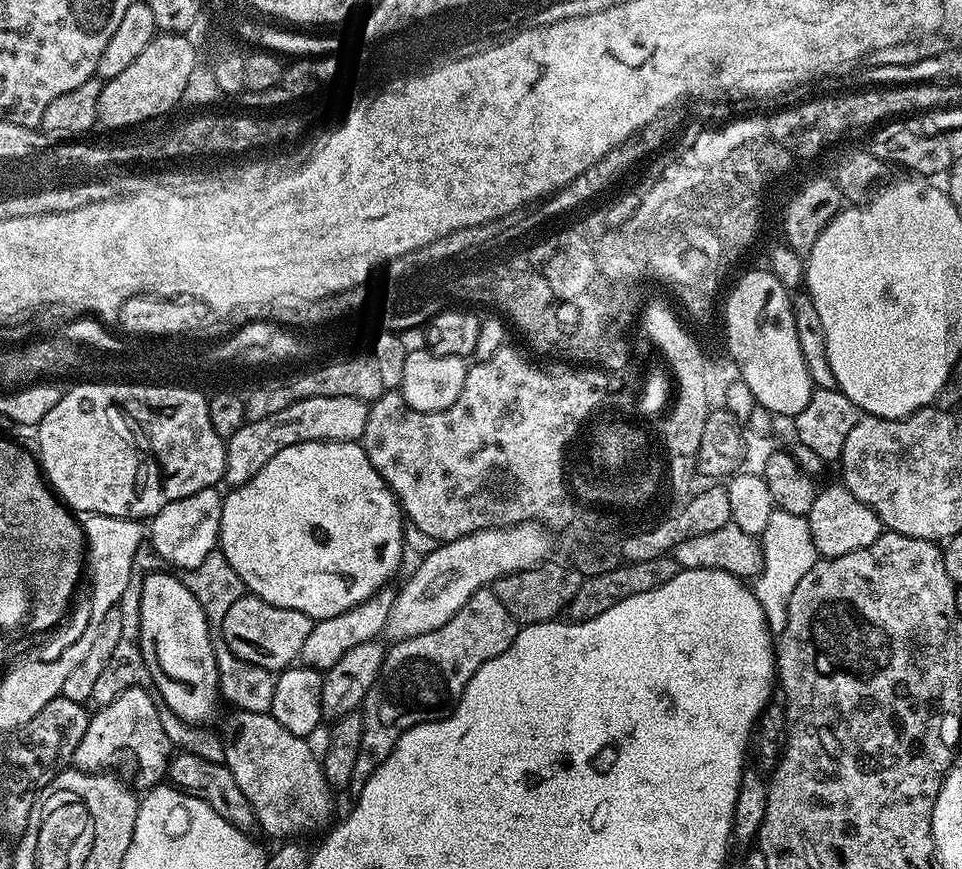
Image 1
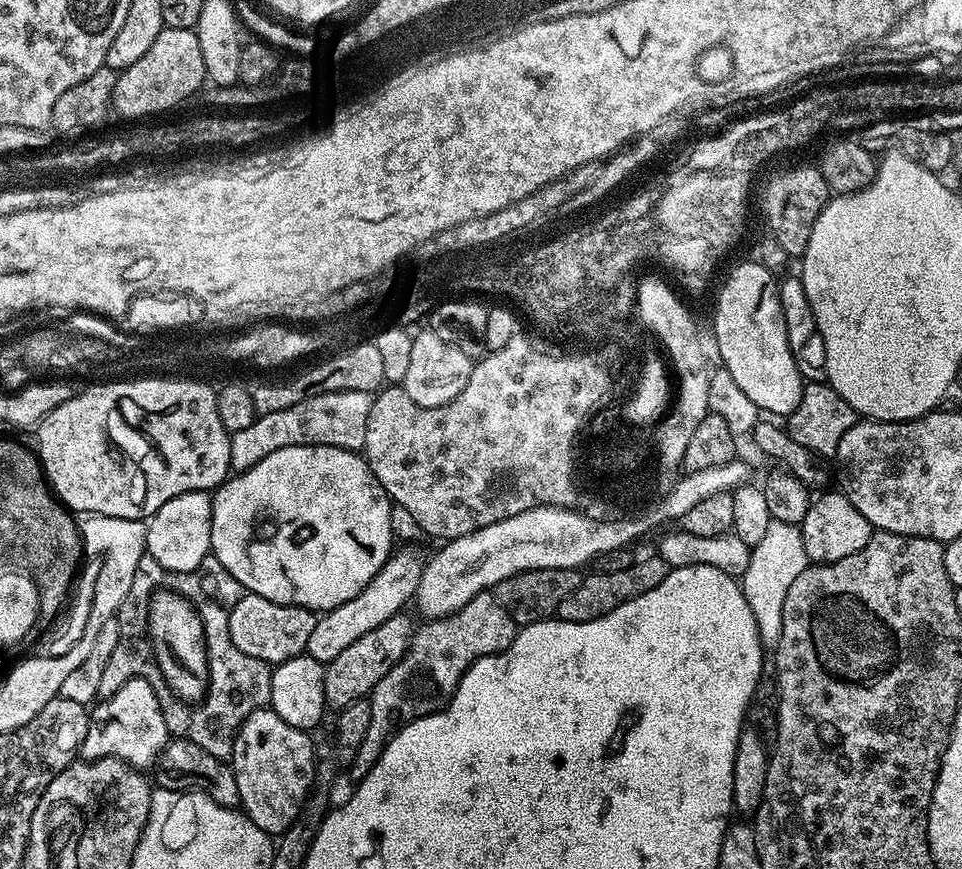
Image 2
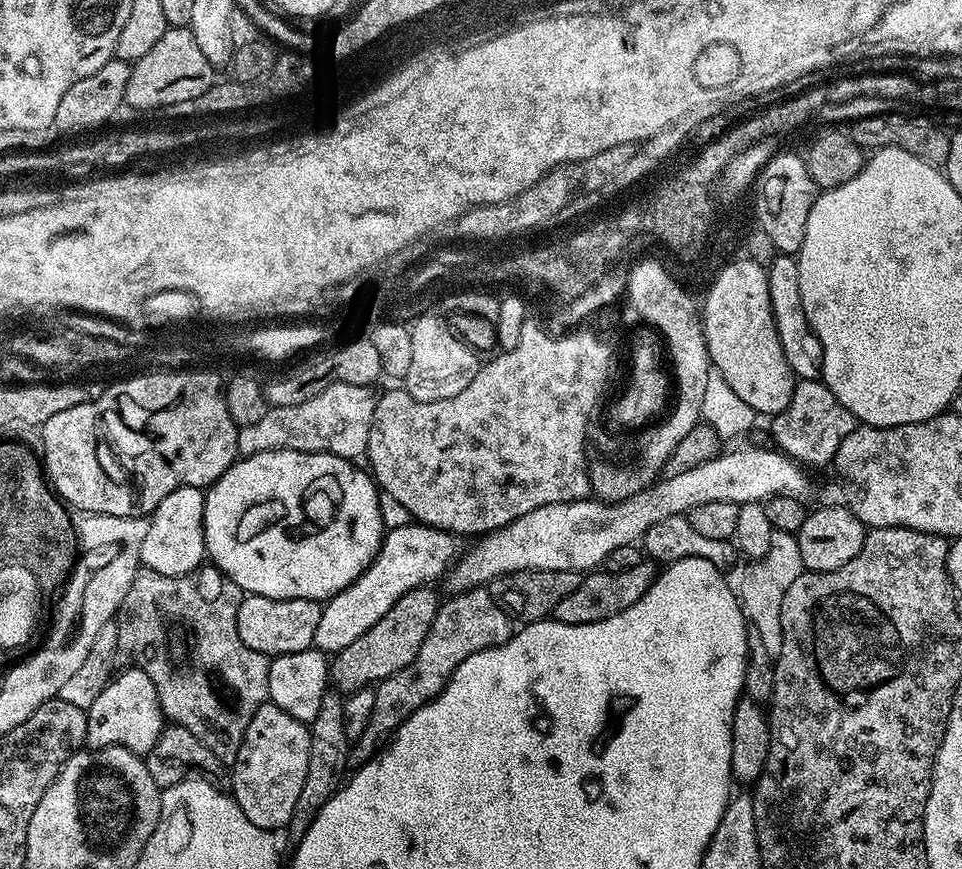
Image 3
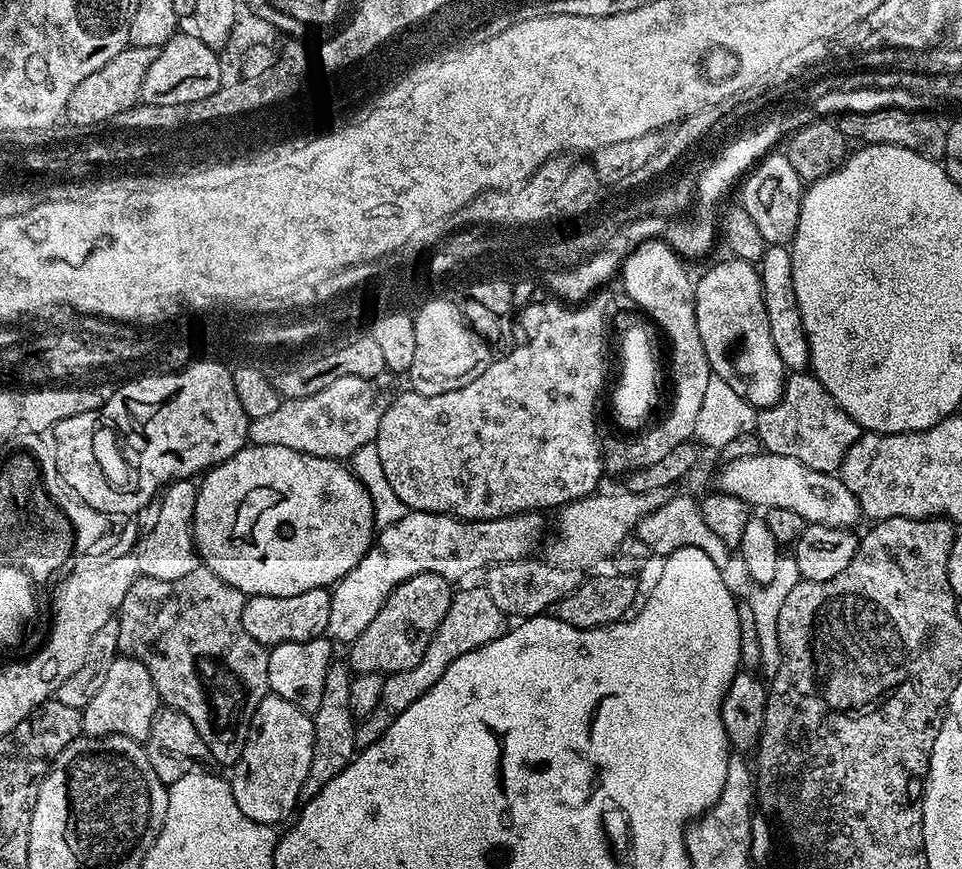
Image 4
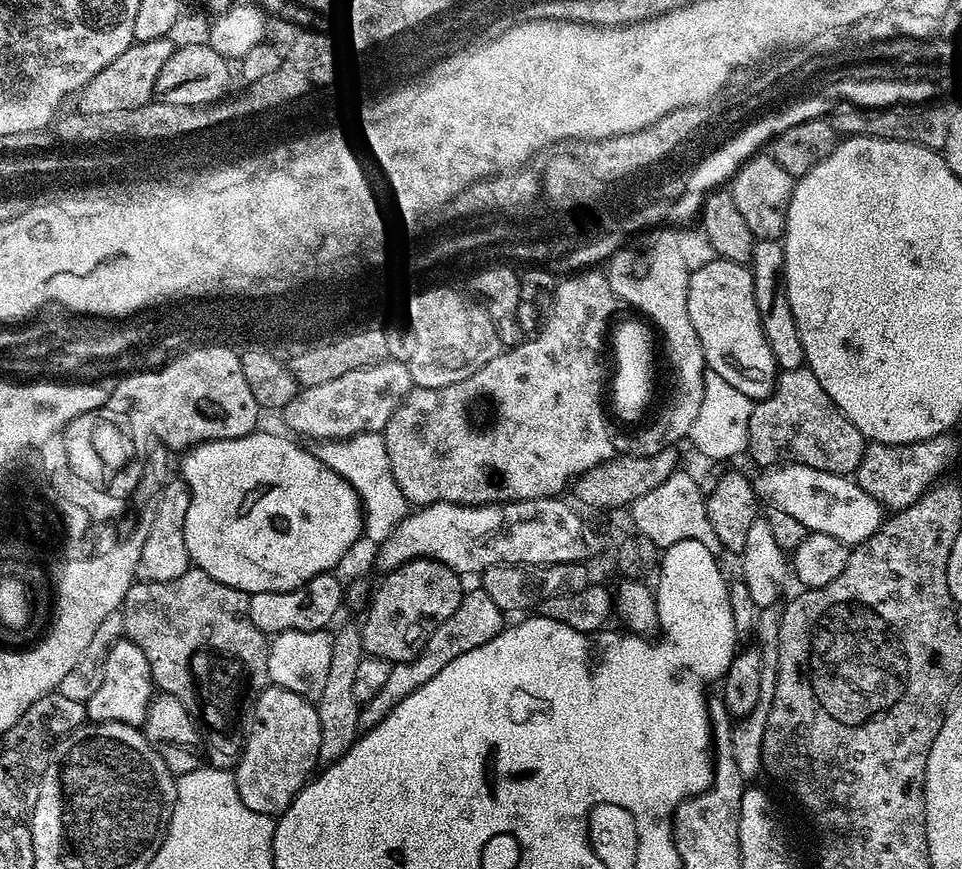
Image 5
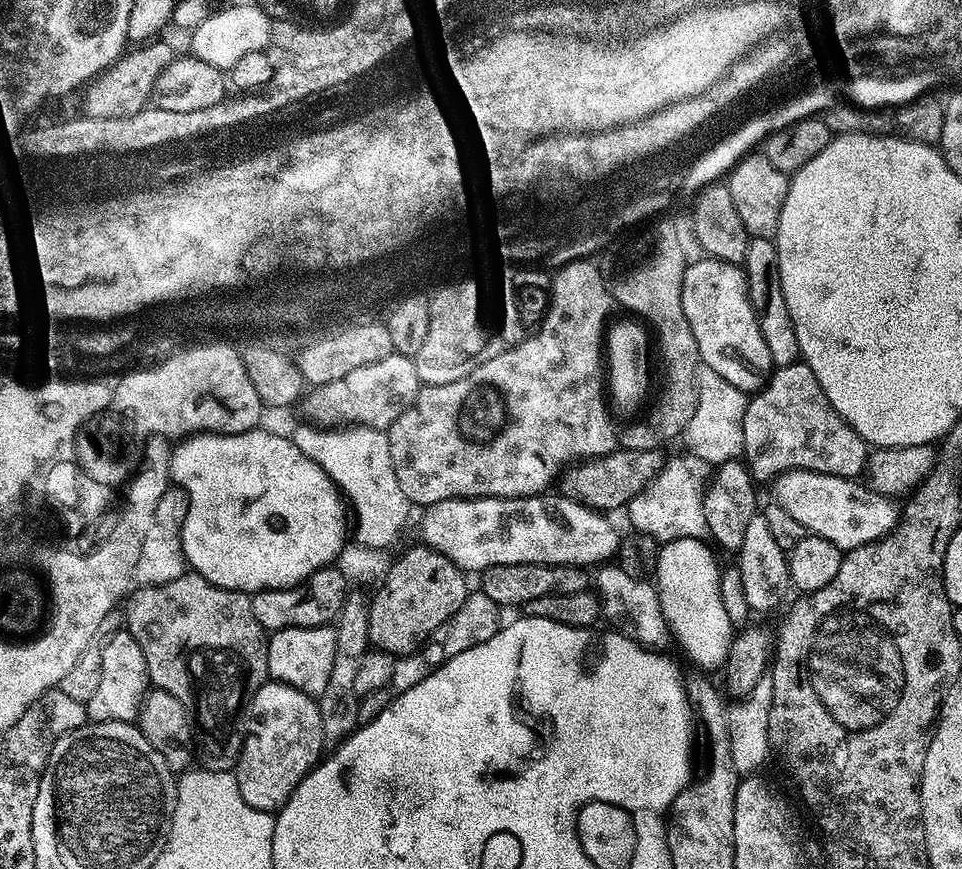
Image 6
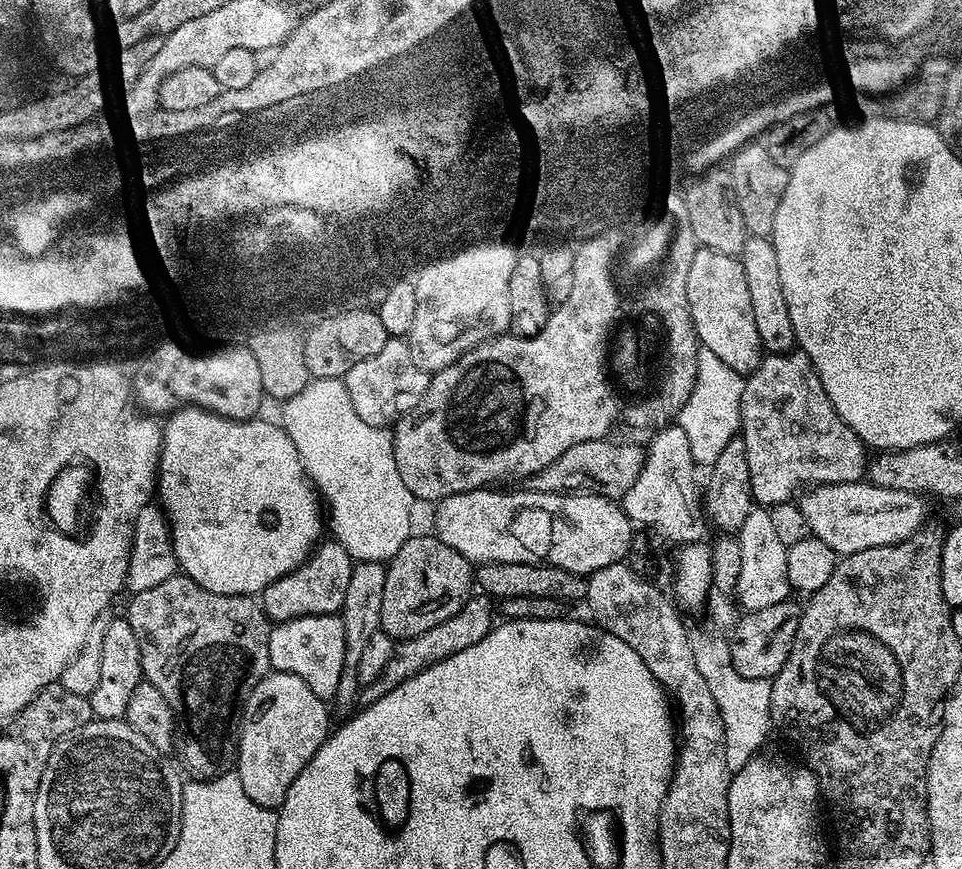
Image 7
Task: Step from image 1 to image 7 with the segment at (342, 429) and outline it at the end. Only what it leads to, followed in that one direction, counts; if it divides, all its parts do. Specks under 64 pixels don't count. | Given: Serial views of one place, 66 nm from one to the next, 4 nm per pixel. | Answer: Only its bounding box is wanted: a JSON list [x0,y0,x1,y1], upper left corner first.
[342,338,430,428]

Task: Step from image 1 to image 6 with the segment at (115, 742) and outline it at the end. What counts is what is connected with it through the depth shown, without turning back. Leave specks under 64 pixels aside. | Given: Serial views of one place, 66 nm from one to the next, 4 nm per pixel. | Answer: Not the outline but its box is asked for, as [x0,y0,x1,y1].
[88,630,150,724]

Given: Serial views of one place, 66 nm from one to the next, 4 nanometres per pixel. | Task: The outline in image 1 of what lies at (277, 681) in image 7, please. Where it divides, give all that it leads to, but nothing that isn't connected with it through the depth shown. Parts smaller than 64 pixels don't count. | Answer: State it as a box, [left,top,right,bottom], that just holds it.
[222,710,333,838]

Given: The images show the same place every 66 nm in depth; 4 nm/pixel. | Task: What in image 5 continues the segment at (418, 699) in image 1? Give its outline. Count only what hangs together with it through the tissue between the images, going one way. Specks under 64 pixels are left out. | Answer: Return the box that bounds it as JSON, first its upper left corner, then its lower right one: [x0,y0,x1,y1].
[358,590,505,733]

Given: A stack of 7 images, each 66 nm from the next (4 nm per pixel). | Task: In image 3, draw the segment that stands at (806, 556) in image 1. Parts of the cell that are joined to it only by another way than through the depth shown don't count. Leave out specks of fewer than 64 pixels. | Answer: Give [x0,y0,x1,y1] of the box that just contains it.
[738,530,804,660]

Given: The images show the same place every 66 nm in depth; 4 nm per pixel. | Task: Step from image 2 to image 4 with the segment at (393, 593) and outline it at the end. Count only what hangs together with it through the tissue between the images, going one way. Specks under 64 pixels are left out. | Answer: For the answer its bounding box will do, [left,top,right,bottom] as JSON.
[320,510,544,650]

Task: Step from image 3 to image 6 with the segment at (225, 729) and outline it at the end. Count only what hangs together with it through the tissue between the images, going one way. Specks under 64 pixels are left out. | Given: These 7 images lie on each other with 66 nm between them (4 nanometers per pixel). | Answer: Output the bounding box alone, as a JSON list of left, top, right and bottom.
[126,574,269,702]

